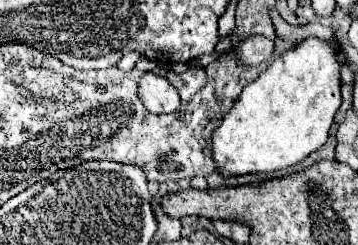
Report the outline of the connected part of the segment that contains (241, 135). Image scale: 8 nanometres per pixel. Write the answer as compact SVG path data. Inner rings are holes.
M308 37L296 49L280 55L264 73L260 73L256 81L244 87L240 99L212 133L212 159L222 177L282 171L304 161L312 151L320 149L326 143L330 125L342 103L338 55L340 51L336 51L326 41L320 41L318 37Z

